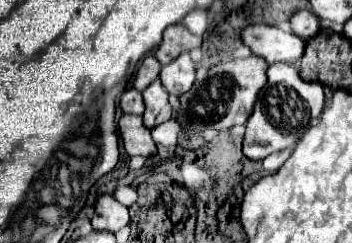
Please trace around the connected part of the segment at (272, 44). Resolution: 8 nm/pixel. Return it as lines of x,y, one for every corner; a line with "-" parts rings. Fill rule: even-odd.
249,25
243,29
241,39
253,55
259,55
269,63
295,63
305,53
305,39
271,25

